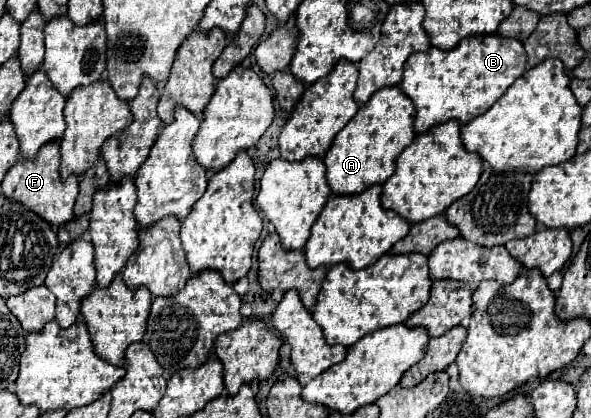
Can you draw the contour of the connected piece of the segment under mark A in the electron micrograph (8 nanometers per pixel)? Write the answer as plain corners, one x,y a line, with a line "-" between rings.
399,86
381,88
371,96
367,104
349,120
349,124
335,136
323,162
327,166
327,180
335,196
355,196
369,186
383,184
395,172
395,162
403,148
407,148
413,138
415,108
407,96
403,96

